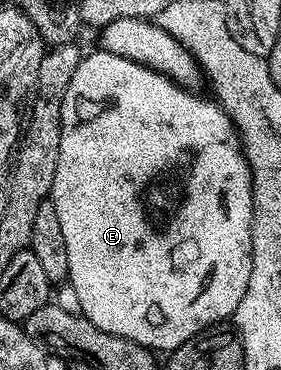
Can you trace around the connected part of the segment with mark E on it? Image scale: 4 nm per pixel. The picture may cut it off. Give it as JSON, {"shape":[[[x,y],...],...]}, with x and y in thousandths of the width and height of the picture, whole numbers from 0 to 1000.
{"shape":[[[338,130],[288,173],[274,173],[267,211],[231,238],[231,270],[217,270],[217,400],[203,422],[203,465],[189,476],[178,543],[203,562],[217,592],[217,627],[231,638],[231,681],[246,692],[238,749],[260,789],[288,808],[288,849],[359,897],[402,897],[402,908],[445,908],[544,951],[605,951],[680,914],[747,895],[776,870],[833,851],[872,778],[886,778],[893,732],[893,608],[900,605],[900,519],[893,457],[865,416],[865,381],[790,286],[747,262],[705,265],[694,249],[637,232],[612,211],[537,189],[527,178],[402,151],[402,141]]]}

